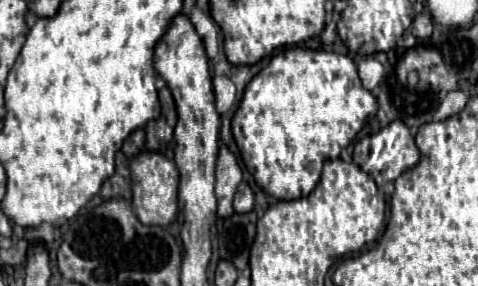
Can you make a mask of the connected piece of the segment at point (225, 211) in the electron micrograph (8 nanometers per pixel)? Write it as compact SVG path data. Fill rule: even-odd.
M220 147L218 167L216 167L216 199L218 199L218 217L230 217L234 213L232 199L236 187L242 181L242 171L238 167L236 157L228 151L228 147Z

